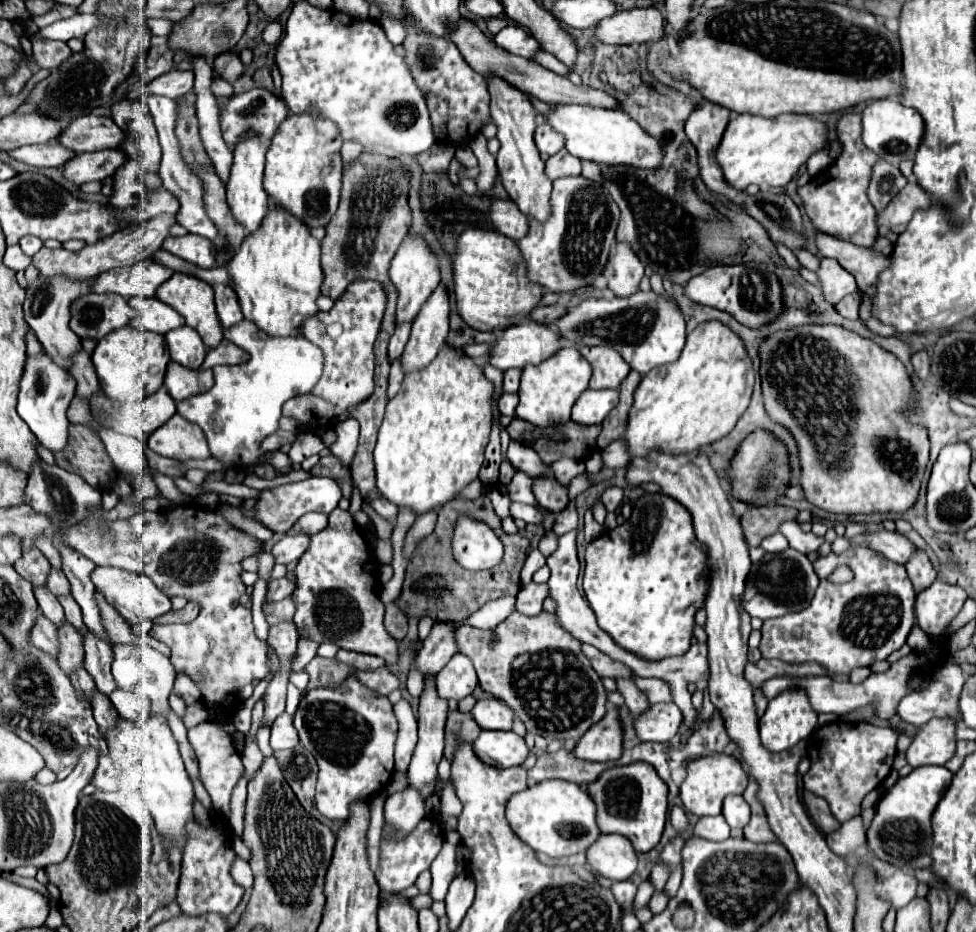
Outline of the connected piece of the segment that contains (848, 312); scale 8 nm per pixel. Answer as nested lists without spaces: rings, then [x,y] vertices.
[[[853,292],[845,296],[835,308],[841,316],[849,320],[857,320],[859,319],[859,306],[861,306],[861,294]]]

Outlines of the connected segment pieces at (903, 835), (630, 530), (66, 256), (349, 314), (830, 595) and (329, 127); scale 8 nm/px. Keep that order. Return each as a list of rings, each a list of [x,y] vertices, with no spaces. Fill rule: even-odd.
[[[921,766],[915,768],[905,778],[899,778],[891,790],[883,794],[877,802],[875,818],[867,830],[867,842],[871,852],[893,866],[901,868],[929,868],[931,866],[931,846],[933,846],[933,830],[931,816],[937,802],[943,798],[949,788],[953,774],[945,766]]]
[[[655,492],[655,494],[643,494],[641,498],[635,500],[633,504],[633,512],[631,512],[631,518],[623,524],[623,526],[617,526],[613,530],[605,530],[599,538],[595,538],[593,542],[589,542],[587,550],[585,550],[585,572],[583,572],[583,590],[585,590],[585,596],[589,600],[589,606],[593,608],[595,616],[597,616],[597,624],[609,634],[613,636],[613,640],[623,646],[625,650],[629,652],[635,652],[643,658],[653,658],[653,660],[661,660],[661,658],[669,658],[669,656],[679,656],[679,654],[685,654],[691,646],[691,636],[693,636],[693,628],[695,628],[695,612],[699,608],[703,608],[703,602],[707,598],[707,592],[709,592],[709,574],[707,574],[707,546],[703,542],[697,540],[695,536],[695,530],[693,530],[693,522],[691,522],[691,514],[689,510],[679,504],[675,498],[671,496],[665,496],[663,492]]]
[[[161,214],[157,218],[151,218],[149,222],[145,224],[139,224],[139,226],[131,226],[131,228],[123,228],[107,238],[101,238],[97,240],[95,244],[87,244],[83,250],[79,252],[69,252],[65,248],[59,248],[59,250],[51,250],[51,248],[41,248],[35,256],[33,256],[33,264],[41,270],[43,276],[53,276],[53,274],[65,274],[69,278],[93,278],[101,272],[107,272],[111,268],[117,268],[117,266],[129,266],[133,262],[139,262],[139,260],[145,260],[149,258],[155,250],[161,248],[163,240],[167,238],[169,234],[169,228],[175,224],[175,214]]]
[[[355,280],[335,300],[329,312],[317,312],[299,328],[299,334],[323,348],[325,368],[319,384],[303,396],[291,398],[283,404],[283,416],[299,420],[303,426],[313,424],[313,432],[331,428],[349,418],[349,410],[365,402],[373,394],[375,382],[375,354],[373,344],[381,330],[381,320],[387,304],[387,292],[377,280]]]
[[[853,546],[841,554],[829,552],[827,556],[821,556],[819,560],[813,562],[813,568],[821,582],[811,604],[797,614],[785,614],[785,616],[769,618],[763,622],[761,644],[759,644],[763,658],[777,658],[791,664],[819,662],[831,674],[851,674],[853,668],[871,666],[877,660],[885,660],[891,652],[899,650],[905,644],[907,634],[915,624],[915,614],[913,614],[915,590],[901,564],[887,560],[883,554],[877,554],[875,550],[867,546]],[[837,566],[849,566],[853,572],[853,580],[845,584],[829,582],[829,576],[833,574]]]
[[[313,114],[287,116],[267,150],[267,166],[263,186],[273,198],[273,206],[281,206],[307,222],[307,226],[327,226],[339,204],[341,190],[341,134],[335,122]]]

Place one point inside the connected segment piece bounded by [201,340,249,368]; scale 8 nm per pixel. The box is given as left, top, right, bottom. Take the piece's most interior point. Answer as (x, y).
(226, 353)

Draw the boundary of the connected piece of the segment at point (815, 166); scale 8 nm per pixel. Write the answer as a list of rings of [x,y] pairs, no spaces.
[[[825,150],[813,154],[813,156],[809,158],[809,162],[807,162],[807,172],[809,172],[809,176],[815,176],[817,172],[825,170],[831,162],[833,162],[833,160],[831,160],[831,156],[829,156]]]

